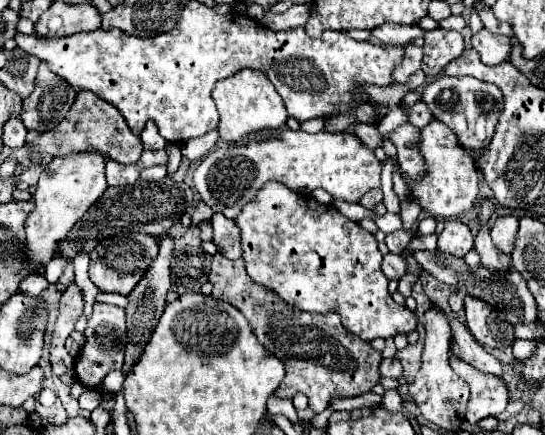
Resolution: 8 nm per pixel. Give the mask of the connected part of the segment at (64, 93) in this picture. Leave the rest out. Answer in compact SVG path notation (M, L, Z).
M42 63L32 95L24 99L20 119L28 131L44 133L66 117L74 97L76 89L70 87L64 79L58 79L58 75L54 75L46 63Z

